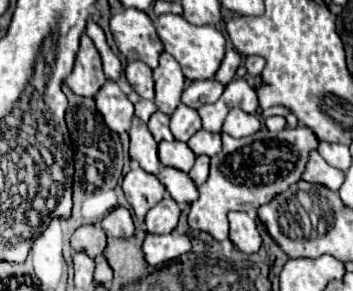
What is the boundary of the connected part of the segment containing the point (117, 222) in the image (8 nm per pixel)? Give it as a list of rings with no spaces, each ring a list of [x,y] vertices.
[[[122,206],[114,208],[100,224],[102,224],[102,228],[104,228],[104,232],[106,232],[108,236],[118,236],[118,238],[126,236],[126,238],[128,238],[128,236],[134,234],[132,214],[130,214],[126,208],[122,208]]]

